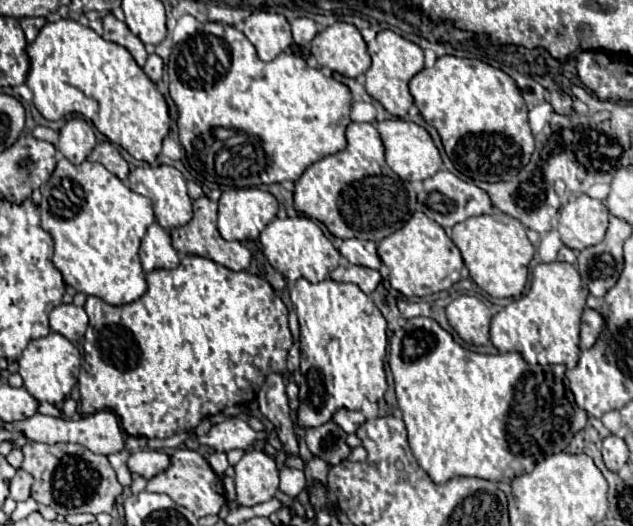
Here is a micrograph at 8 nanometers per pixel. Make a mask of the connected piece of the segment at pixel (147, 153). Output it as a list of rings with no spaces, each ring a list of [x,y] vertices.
[[[59,19],[57,23],[47,23],[37,39],[27,47],[31,59],[31,69],[27,75],[27,87],[33,91],[33,105],[37,111],[49,119],[57,121],[69,113],[81,113],[115,145],[129,151],[139,161],[155,163],[161,153],[161,143],[171,129],[171,115],[165,97],[159,93],[157,85],[145,75],[145,71],[131,59],[131,53],[117,43],[105,41],[91,27],[81,25],[73,19]]]

